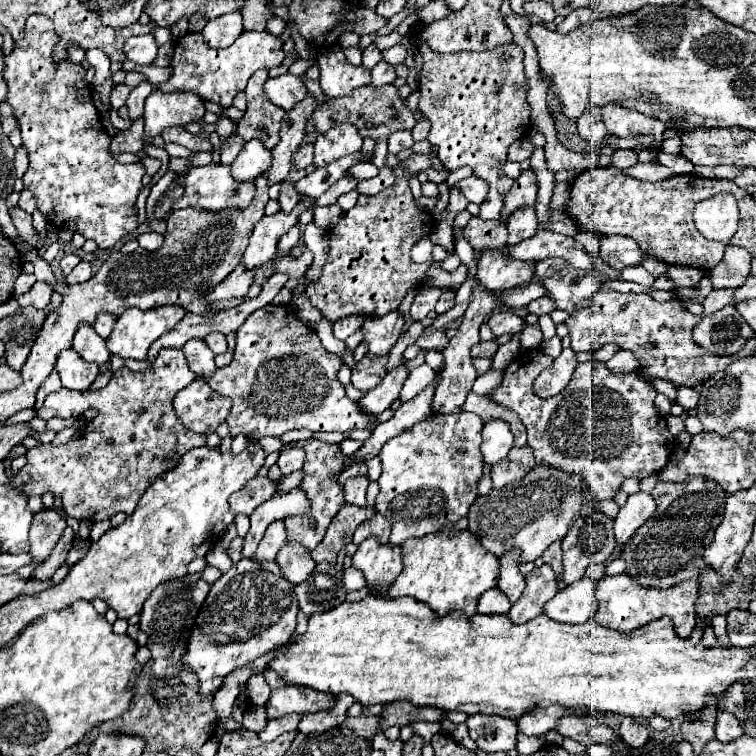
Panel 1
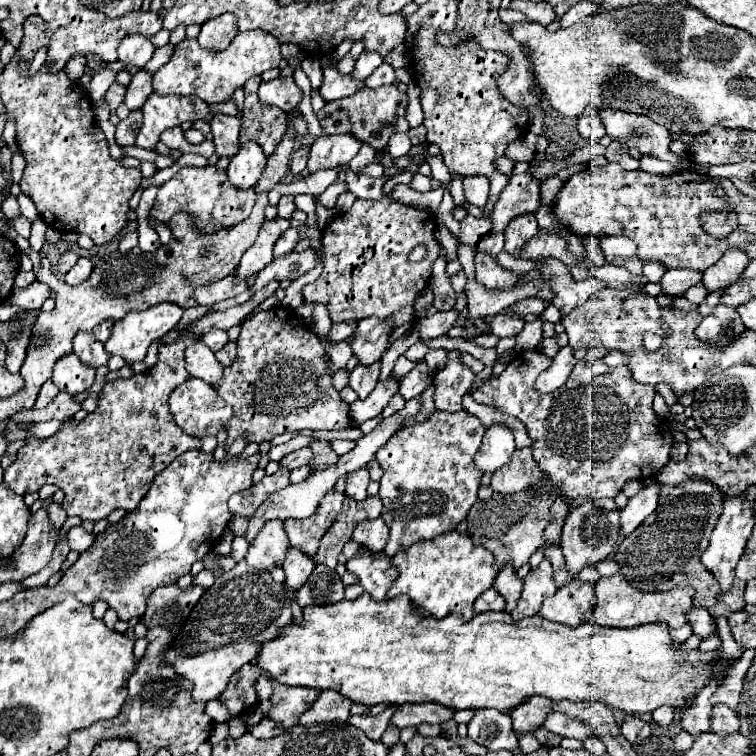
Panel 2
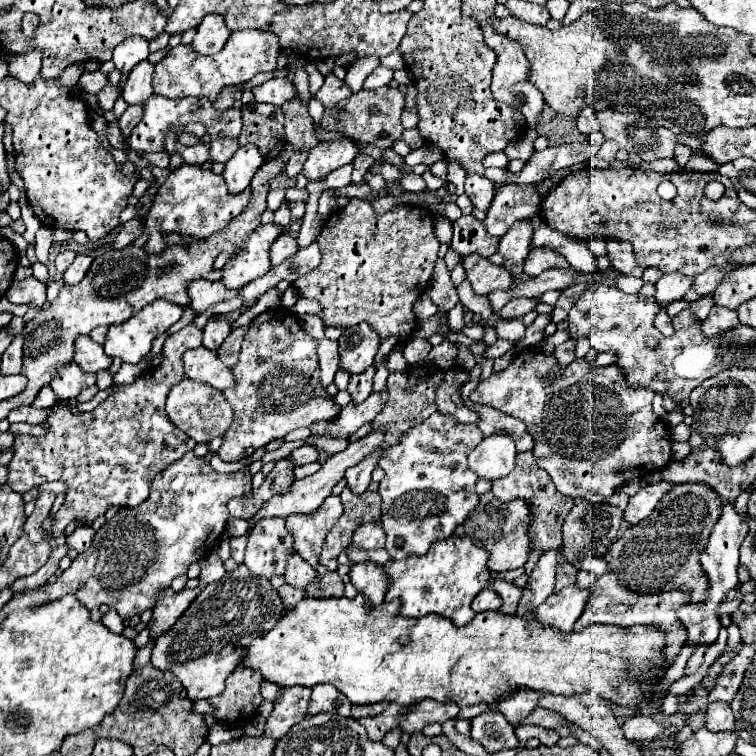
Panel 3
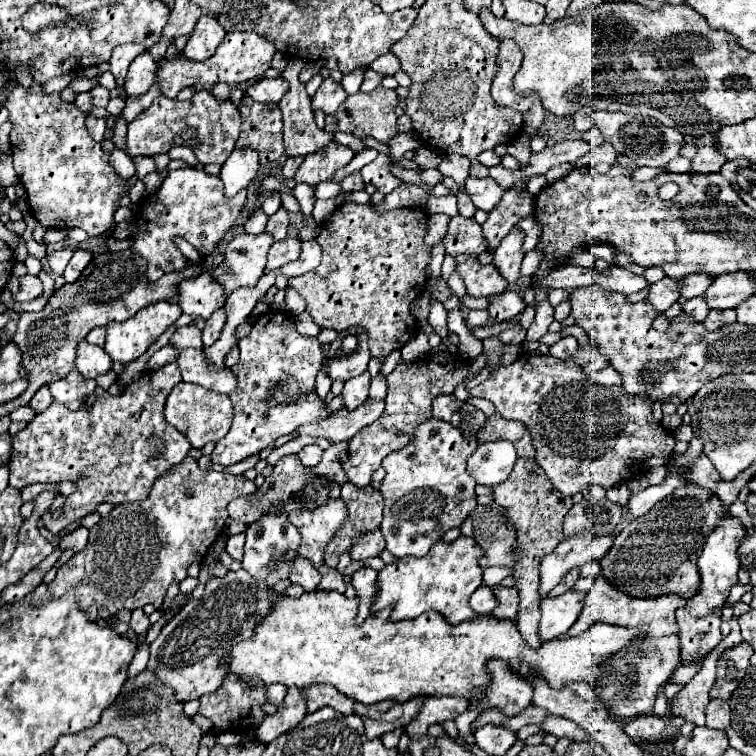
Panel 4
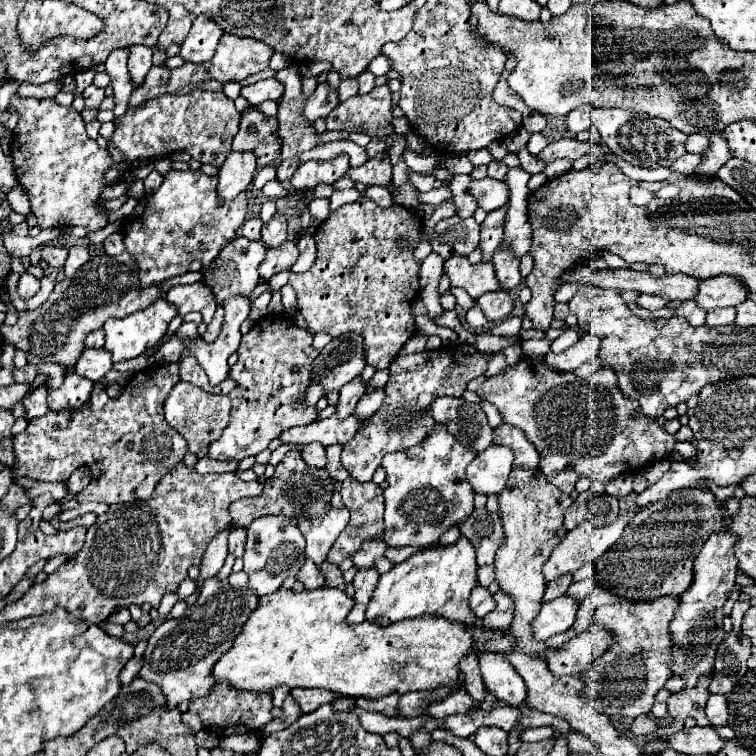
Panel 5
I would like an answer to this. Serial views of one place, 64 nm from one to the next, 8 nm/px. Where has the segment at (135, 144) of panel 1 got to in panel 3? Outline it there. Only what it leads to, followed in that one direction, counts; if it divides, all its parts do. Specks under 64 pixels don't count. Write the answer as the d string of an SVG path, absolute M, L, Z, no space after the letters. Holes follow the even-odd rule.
M144 104L128 106L128 108L124 110L124 114L118 118L118 122L120 122L120 130L122 130L122 134L124 134L126 138L130 136L132 128L142 120L142 108L144 108Z

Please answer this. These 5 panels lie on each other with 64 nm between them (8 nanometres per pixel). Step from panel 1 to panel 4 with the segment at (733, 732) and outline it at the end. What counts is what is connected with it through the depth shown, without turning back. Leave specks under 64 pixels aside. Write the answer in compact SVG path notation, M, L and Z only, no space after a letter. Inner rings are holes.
M712 698L706 708L706 726L726 730L730 726L730 708L726 700Z

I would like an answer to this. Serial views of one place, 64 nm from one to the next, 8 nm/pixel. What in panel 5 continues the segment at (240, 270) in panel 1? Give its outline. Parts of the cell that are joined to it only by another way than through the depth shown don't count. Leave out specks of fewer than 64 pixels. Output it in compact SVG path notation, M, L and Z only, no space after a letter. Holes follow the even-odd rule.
M202 282L190 286L174 286L166 292L166 300L176 306L178 316L184 316L188 312L202 312L204 324L212 322L216 300L212 296L212 290L208 290Z

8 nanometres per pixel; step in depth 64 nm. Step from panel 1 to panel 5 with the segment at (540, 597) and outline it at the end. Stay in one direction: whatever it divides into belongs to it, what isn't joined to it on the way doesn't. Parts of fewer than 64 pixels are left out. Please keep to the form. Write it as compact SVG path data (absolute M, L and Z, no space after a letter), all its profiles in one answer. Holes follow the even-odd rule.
M630 510L620 512L612 524L592 526L588 522L570 530L566 538L554 548L550 560L544 564L546 580L578 570L586 562L598 560L620 536L628 524Z

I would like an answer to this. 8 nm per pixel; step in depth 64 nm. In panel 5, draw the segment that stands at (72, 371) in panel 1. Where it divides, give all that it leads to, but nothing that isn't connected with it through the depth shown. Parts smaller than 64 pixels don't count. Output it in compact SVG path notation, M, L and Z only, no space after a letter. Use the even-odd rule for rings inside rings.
M68 372L64 378L64 384L58 390L48 392L48 408L54 412L64 408L76 410L82 404L86 404L92 388L94 388L94 382L78 376L76 372Z

